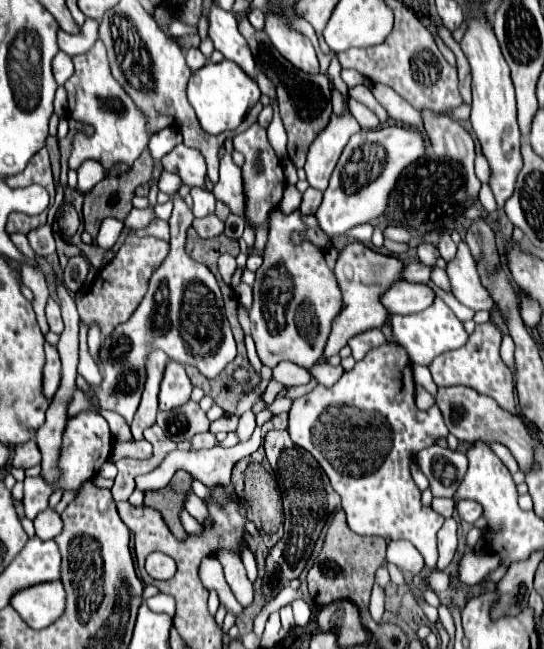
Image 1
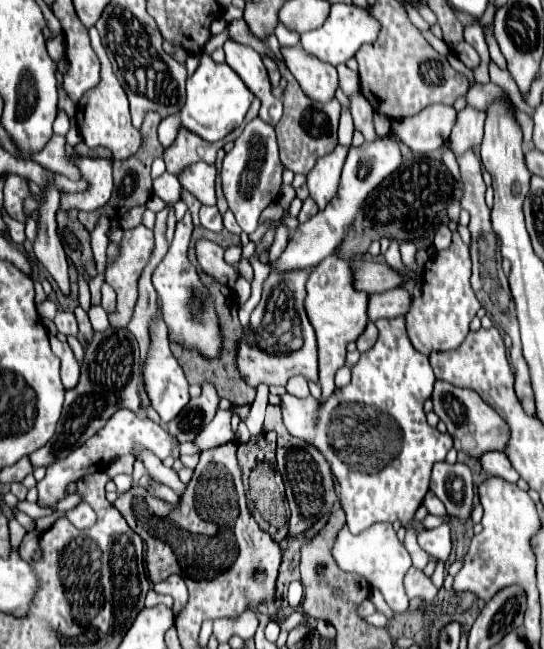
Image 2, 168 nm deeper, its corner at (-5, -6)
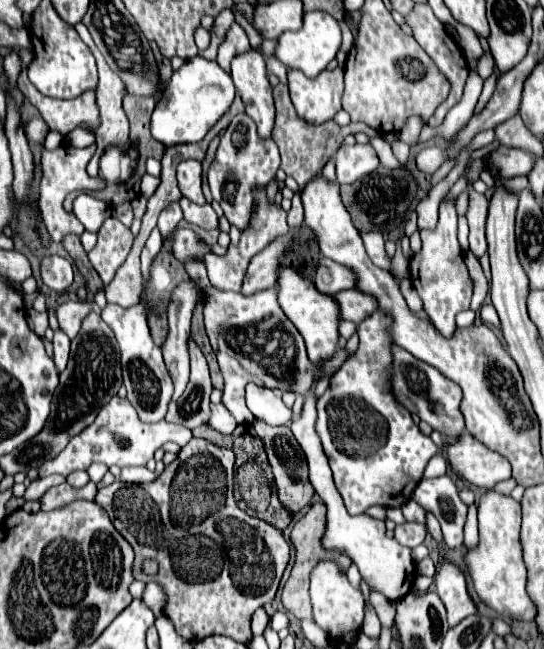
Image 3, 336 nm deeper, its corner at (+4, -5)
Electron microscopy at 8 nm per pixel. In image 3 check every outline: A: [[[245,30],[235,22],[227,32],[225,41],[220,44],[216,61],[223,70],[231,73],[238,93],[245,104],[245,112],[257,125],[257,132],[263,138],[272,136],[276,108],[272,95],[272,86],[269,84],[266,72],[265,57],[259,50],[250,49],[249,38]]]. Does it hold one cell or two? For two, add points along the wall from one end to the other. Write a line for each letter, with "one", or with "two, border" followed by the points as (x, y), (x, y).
A: two, border (249, 49), (238, 53), (230, 61), (230, 71)

